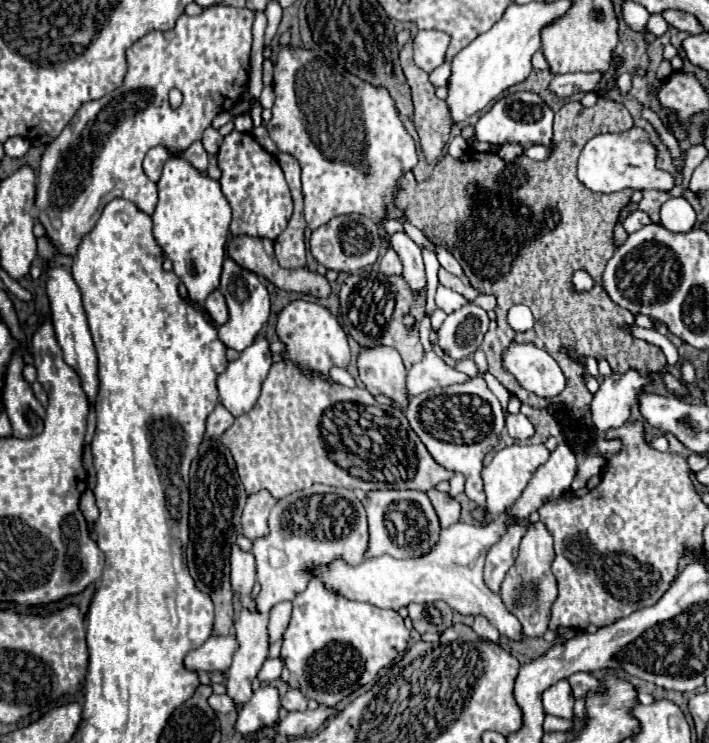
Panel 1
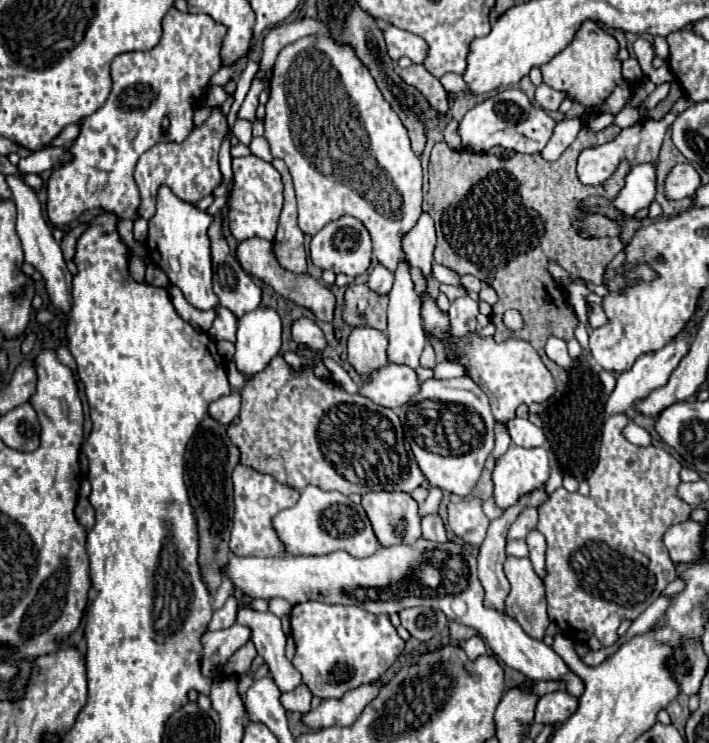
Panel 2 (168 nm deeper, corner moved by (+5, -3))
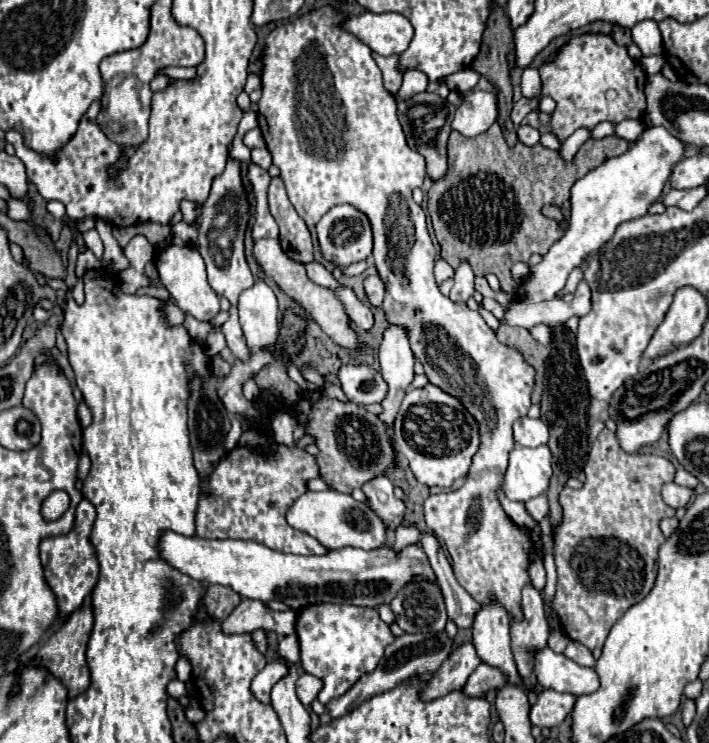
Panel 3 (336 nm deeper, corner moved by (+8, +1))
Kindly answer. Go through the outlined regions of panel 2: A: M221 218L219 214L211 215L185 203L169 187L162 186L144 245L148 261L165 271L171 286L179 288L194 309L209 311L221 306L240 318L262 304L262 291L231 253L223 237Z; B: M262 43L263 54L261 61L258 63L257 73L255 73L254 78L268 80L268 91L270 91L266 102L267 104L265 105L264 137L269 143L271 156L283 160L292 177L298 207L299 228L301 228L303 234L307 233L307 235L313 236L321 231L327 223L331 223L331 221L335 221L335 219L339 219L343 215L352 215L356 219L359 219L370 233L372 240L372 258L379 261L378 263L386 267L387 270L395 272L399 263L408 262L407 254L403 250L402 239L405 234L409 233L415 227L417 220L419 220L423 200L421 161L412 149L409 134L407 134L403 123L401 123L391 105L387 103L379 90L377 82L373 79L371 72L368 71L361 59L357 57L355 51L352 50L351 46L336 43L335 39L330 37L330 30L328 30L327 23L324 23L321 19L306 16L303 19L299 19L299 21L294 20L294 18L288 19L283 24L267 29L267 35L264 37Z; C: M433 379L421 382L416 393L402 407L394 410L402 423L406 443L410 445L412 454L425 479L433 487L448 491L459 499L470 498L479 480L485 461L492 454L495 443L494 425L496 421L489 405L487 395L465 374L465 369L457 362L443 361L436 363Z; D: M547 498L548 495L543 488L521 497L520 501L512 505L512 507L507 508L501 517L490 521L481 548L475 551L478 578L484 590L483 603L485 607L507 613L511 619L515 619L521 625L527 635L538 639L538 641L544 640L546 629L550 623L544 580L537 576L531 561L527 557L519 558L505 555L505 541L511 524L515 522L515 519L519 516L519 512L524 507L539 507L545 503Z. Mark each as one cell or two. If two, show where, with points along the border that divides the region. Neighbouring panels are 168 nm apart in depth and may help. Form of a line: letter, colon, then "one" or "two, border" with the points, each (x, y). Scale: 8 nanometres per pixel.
A: two, border (213, 215), (207, 229), (211, 262), (211, 288), (220, 305)
B: two, border (329, 35), (319, 32), (308, 34), (289, 42), (277, 54), (269, 80)
C: two, border (464, 374), (457, 377), (433, 379)
D: two, border (508, 556), (503, 561), (504, 575), (509, 583), (509, 590), (504, 603), (505, 611)

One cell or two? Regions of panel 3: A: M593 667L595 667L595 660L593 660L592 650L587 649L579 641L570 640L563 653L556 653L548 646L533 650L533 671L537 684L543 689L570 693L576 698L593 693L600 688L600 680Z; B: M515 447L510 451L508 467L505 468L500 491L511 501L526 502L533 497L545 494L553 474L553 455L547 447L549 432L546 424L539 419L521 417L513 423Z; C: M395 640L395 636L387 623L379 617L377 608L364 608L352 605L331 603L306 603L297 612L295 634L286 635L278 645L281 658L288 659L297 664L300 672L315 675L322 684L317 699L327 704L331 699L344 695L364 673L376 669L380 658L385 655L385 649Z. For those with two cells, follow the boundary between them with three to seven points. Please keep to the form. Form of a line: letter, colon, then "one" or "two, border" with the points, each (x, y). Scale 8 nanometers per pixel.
A: two, border (562, 653), (580, 665), (592, 668)
B: two, border (515, 444), (531, 447), (546, 445)
C: two, border (296, 634), (299, 648), (298, 664)

